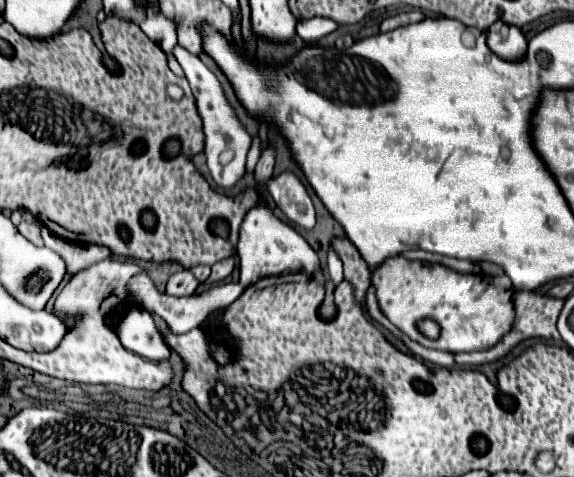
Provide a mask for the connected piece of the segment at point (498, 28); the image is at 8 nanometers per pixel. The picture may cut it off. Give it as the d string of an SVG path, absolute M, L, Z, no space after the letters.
M502 21L494 23L486 31L486 37L488 37L490 51L494 51L494 55L498 55L502 59L516 61L516 59L524 57L524 51L528 49L528 41L524 39L522 31L518 27L504 25Z

